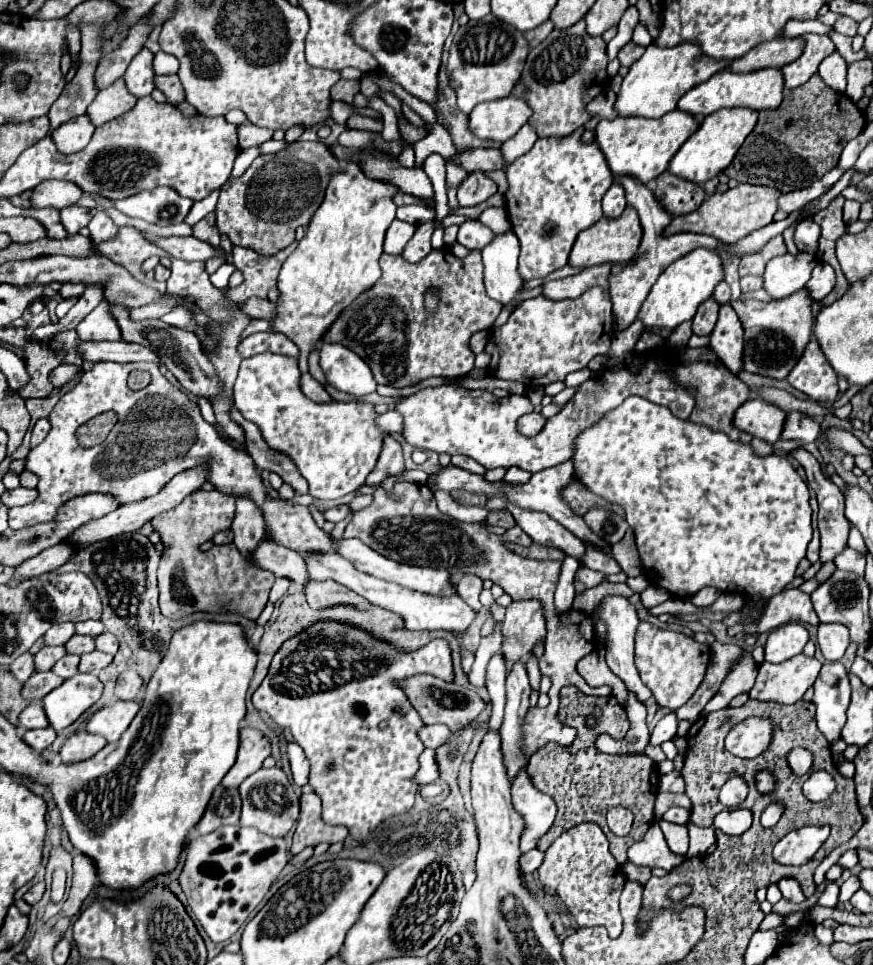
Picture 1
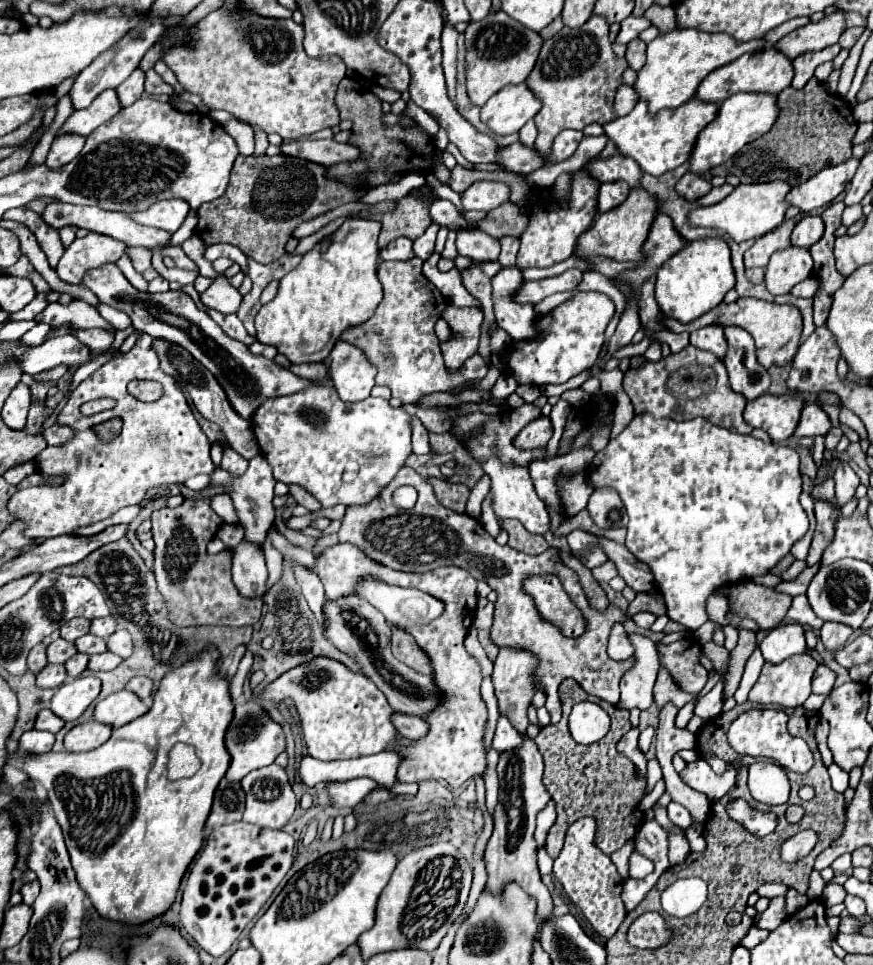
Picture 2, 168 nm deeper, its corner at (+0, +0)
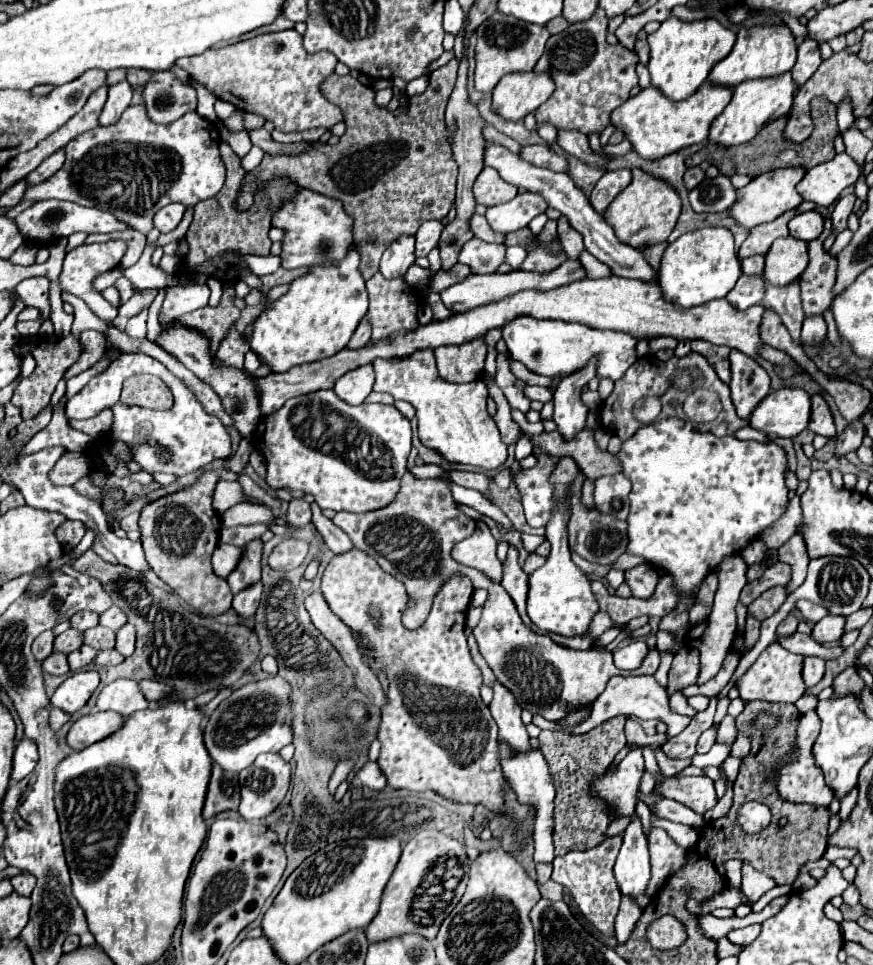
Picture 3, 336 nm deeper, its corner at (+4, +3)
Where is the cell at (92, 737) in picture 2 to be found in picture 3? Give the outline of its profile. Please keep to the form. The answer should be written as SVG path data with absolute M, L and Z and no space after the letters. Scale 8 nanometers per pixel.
M96 712L96 714L88 714L88 716L82 716L78 718L68 736L66 736L66 742L72 750L82 750L98 740L102 740L104 736L116 732L124 722L124 716L116 714L116 712Z

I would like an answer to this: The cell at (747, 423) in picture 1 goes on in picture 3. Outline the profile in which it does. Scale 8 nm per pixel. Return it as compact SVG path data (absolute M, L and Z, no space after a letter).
M802 388L770 392L750 414L752 428L776 438L794 438L810 420L810 396Z

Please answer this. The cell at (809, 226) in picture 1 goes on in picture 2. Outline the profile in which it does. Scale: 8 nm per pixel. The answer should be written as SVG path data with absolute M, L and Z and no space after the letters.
M806 215L796 223L792 231L792 245L808 249L816 241L820 241L822 233L824 233L824 221L818 215Z

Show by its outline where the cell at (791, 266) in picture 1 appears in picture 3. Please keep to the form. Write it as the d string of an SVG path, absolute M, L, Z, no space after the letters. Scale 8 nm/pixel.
M792 236L776 240L766 254L764 278L772 286L788 286L808 266L808 246Z

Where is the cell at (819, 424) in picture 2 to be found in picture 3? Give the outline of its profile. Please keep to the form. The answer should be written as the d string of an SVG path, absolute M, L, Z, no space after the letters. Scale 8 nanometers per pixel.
M820 394L812 396L812 416L808 422L808 430L814 434L822 434L822 436L834 436L836 434L830 408Z

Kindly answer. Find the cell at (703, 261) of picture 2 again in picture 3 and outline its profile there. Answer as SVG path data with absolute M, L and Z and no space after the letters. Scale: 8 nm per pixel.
M700 228L682 234L676 242L666 246L658 268L658 284L666 302L692 308L724 298L734 288L740 274L742 270L734 252L732 232L726 228Z

